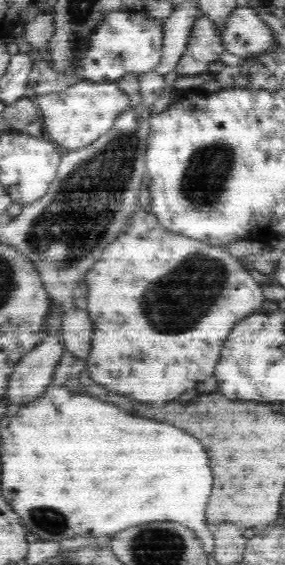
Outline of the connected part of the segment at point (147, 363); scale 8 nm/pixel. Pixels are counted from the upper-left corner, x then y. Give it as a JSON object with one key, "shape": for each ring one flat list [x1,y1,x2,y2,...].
{"shape":[[137,204,135,215,127,220,127,227,119,232,119,238,115,238,113,242,107,244,107,248,101,252,95,266,91,266,91,272,85,274,84,280,88,288,86,296,87,312,93,324,92,348,86,359,86,370,91,380,96,385,107,388,109,392,131,396,133,400,139,400,139,402,157,402,159,406,165,406,165,402,171,402,171,400,179,398,183,392,195,388,197,382,203,382,205,378,213,376,215,366,219,362,223,342,227,340,227,334,231,334,231,326,235,326,235,322,239,322,247,314,262,310,265,300,261,285,251,277,251,274,239,262,239,258,226,251,225,245,211,246,205,242,187,238,185,235,165,229,156,220,155,215,151,212,146,213,140,204]]}

